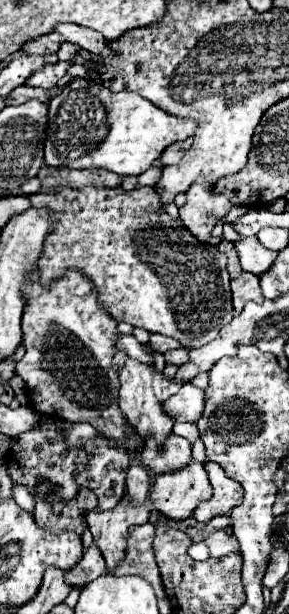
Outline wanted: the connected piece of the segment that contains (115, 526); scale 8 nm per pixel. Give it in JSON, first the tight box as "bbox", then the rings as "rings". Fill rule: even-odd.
{"bbox":[86,493,150,569],"rings":[[[124,493],[118,505],[110,511],[92,509],[86,513],[88,529],[92,531],[96,545],[104,553],[108,569],[112,569],[116,561],[124,557],[128,527],[146,523],[148,519],[150,519],[150,509],[146,505],[134,505],[128,493]]]}

